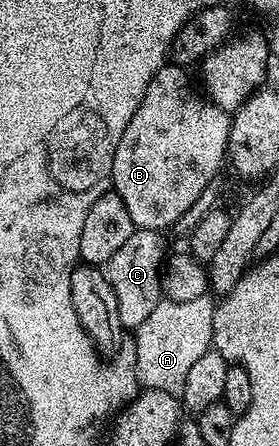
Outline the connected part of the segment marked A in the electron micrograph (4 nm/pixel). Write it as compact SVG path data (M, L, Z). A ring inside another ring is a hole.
M208 294L193 300L162 299L158 302L151 315L134 331L135 366L141 387L160 391L166 396L181 395L191 367L213 345L212 316L215 305L215 299Z

